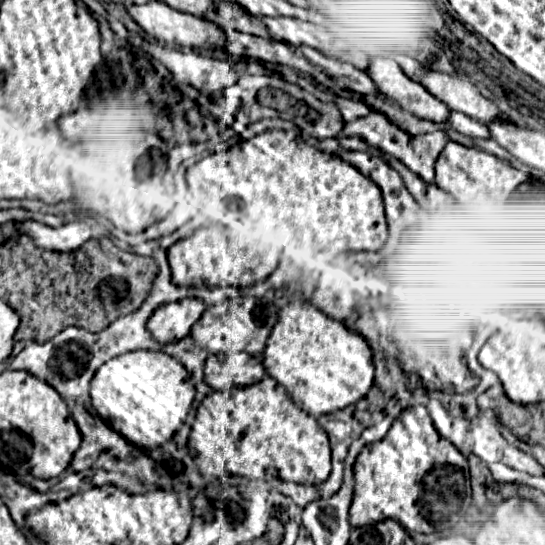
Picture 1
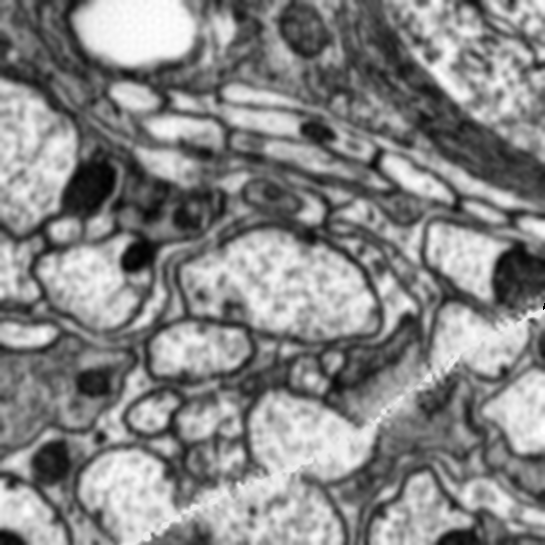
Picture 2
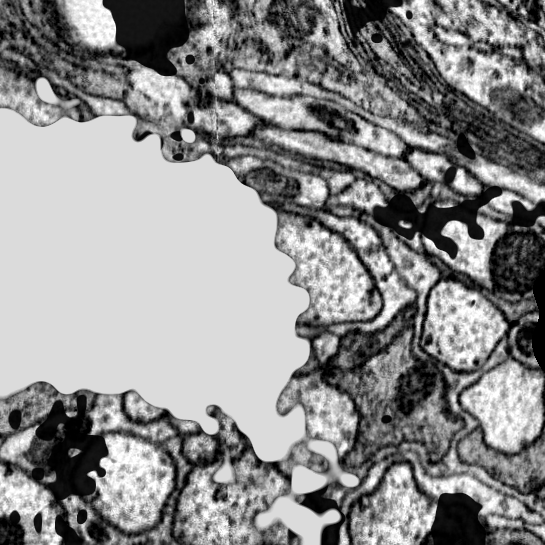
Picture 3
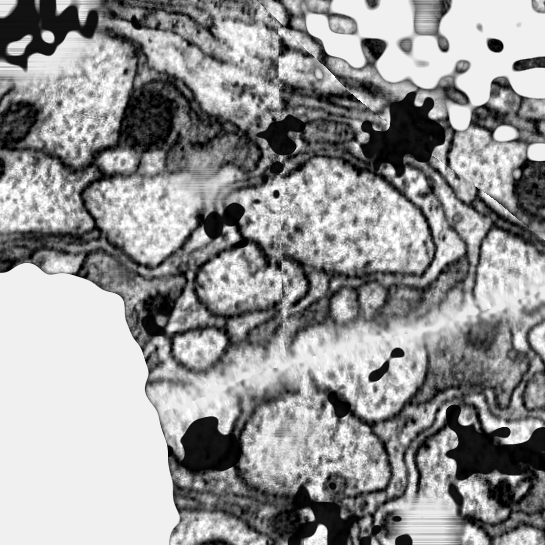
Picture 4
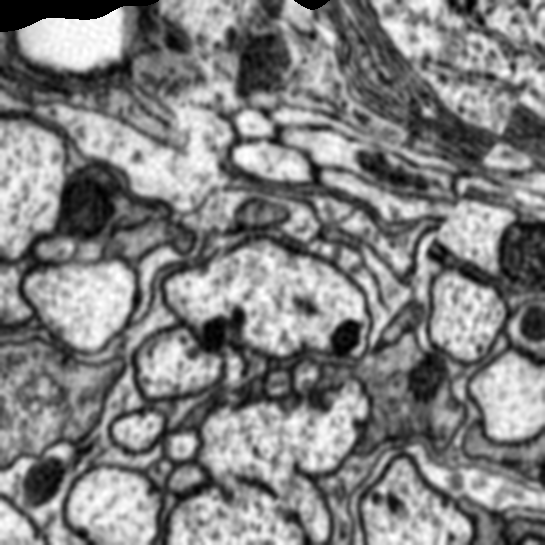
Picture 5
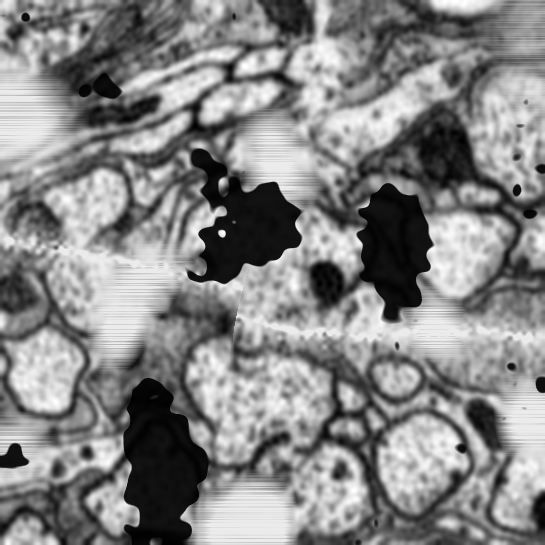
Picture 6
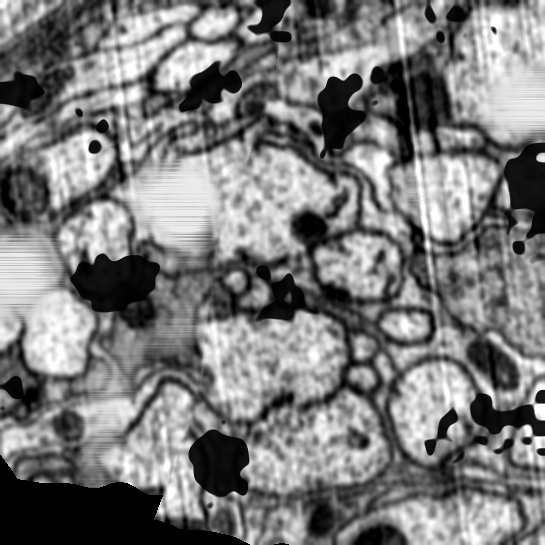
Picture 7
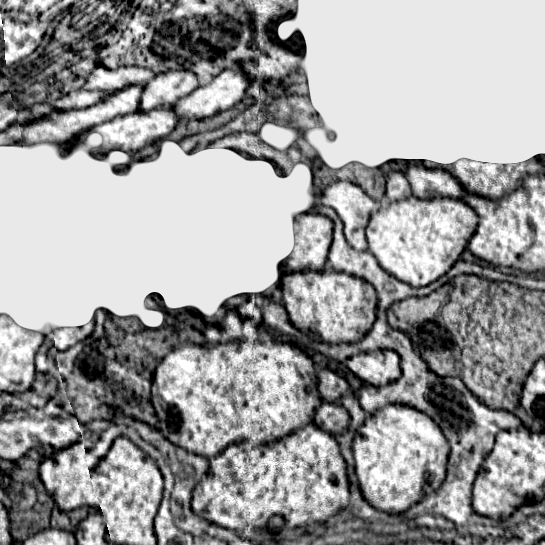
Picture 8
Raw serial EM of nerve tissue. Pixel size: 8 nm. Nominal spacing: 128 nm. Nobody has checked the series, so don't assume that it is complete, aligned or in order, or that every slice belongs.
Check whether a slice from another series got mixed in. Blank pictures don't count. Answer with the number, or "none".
none

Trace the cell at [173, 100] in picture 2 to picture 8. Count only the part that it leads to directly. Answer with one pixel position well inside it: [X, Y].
[167, 90]

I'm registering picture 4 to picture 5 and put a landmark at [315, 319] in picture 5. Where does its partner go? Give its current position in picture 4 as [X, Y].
[370, 244]

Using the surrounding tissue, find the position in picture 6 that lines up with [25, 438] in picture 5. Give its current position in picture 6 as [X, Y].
[498, 376]

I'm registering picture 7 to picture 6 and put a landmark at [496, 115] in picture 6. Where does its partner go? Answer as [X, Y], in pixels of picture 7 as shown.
[469, 54]

